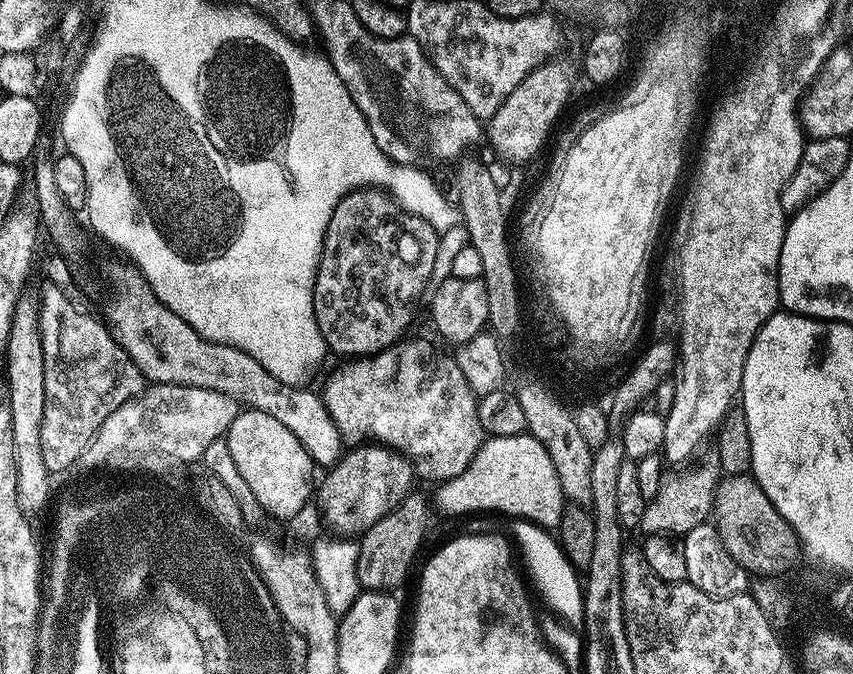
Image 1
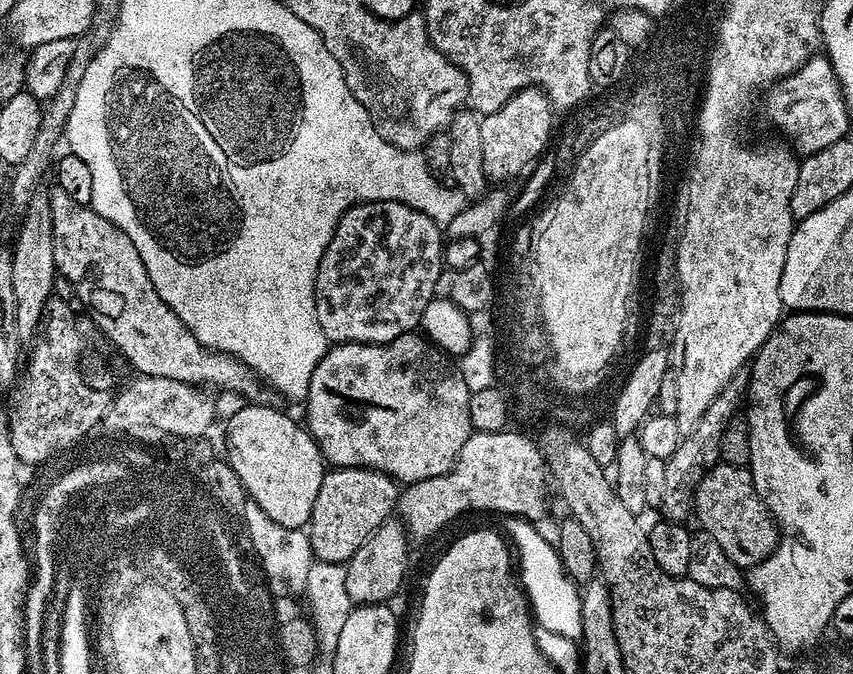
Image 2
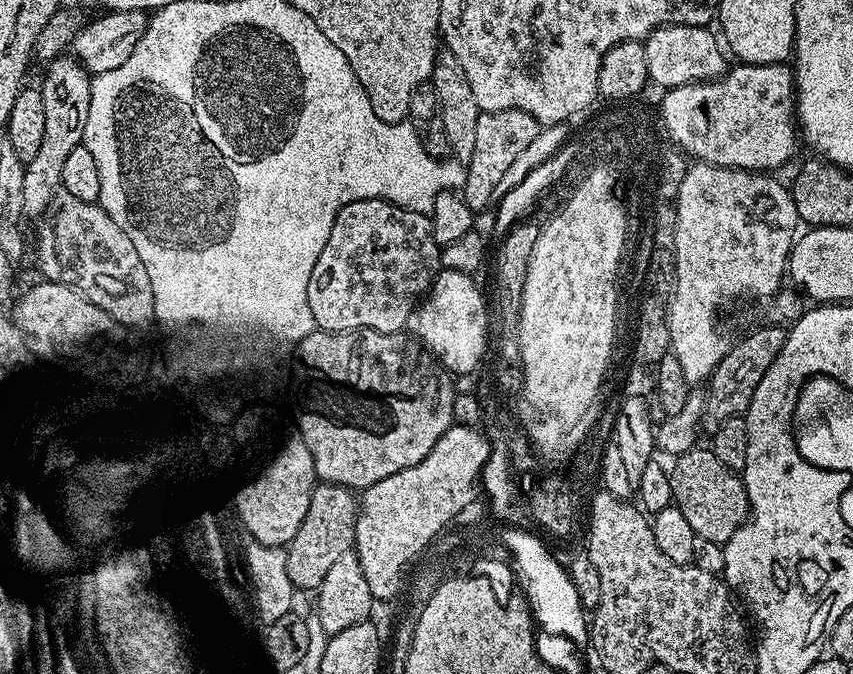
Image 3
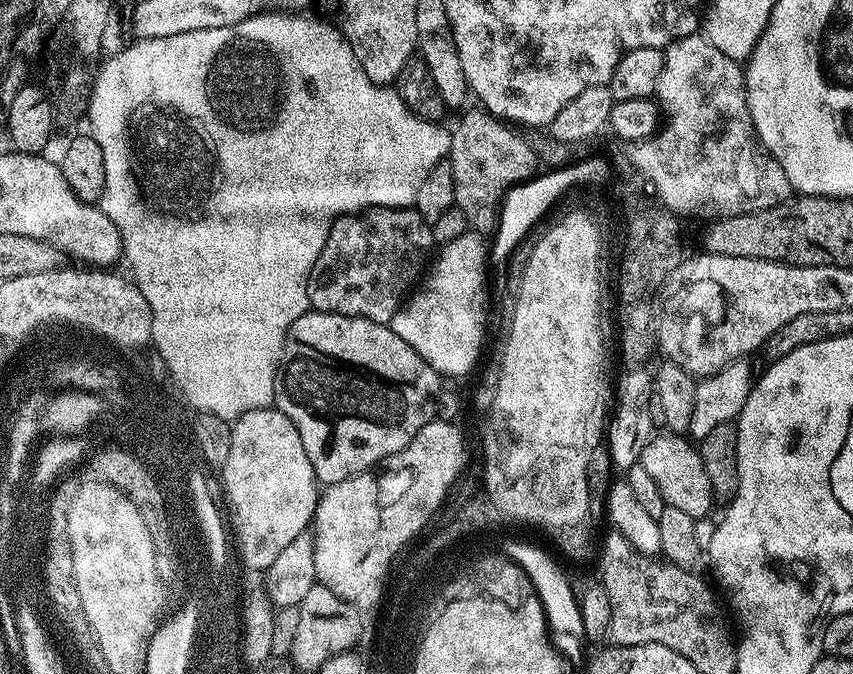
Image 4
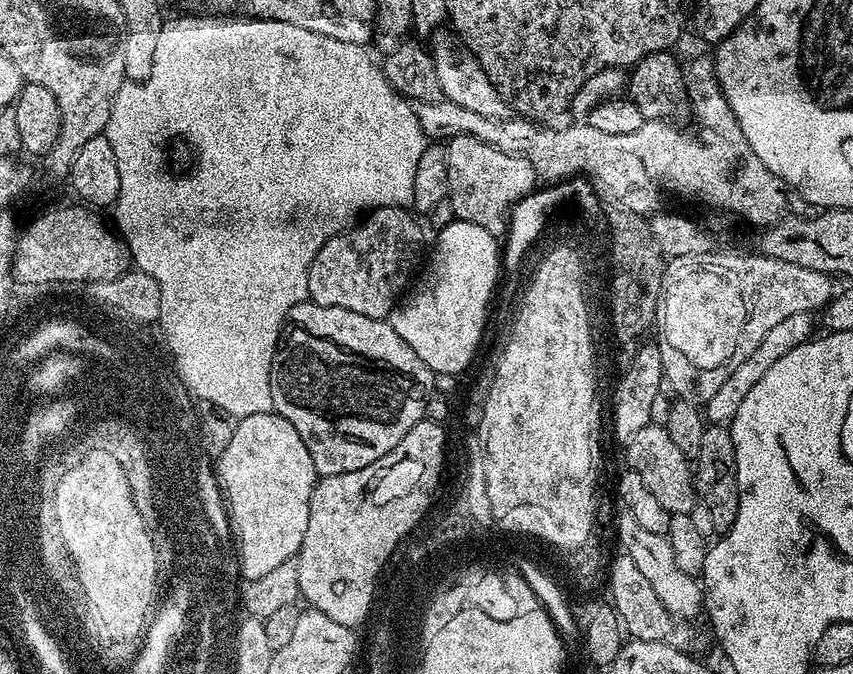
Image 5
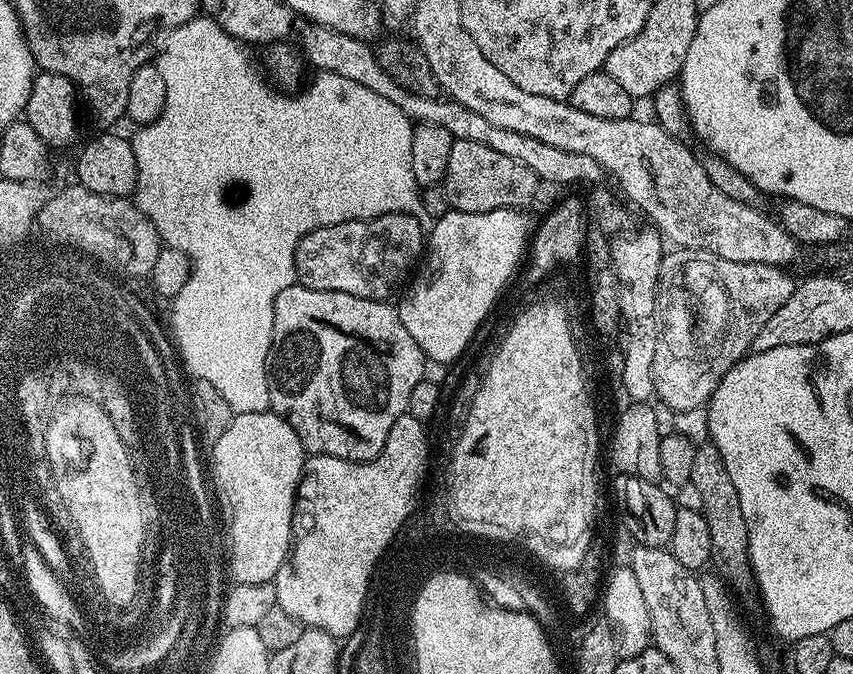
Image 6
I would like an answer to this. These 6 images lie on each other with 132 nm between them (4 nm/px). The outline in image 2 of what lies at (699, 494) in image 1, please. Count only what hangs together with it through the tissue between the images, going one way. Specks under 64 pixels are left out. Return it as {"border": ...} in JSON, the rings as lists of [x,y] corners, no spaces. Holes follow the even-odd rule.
{"border":[[[742,370],[726,382],[726,386],[714,398],[706,414],[698,418],[698,426],[694,426],[674,450],[670,459],[664,461],[666,475],[664,492],[662,493],[662,506],[658,510],[659,515],[666,520],[677,522],[687,521],[687,516],[691,517],[694,512],[694,497],[696,488],[702,482],[702,478],[715,464],[721,463],[720,451],[722,450],[722,434],[726,431],[726,426],[741,411],[740,403],[745,403],[750,392],[750,376],[747,371]]]}

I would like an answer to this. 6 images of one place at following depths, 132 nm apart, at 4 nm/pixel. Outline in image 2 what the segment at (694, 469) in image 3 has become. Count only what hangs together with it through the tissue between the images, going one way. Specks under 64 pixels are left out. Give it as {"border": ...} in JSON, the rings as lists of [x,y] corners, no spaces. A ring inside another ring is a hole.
{"border":[[[723,462],[715,464],[696,488],[694,516],[700,519],[699,527],[722,546],[730,562],[741,570],[751,569],[753,564],[765,560],[780,543],[780,529],[758,494],[747,467],[739,468]]]}

